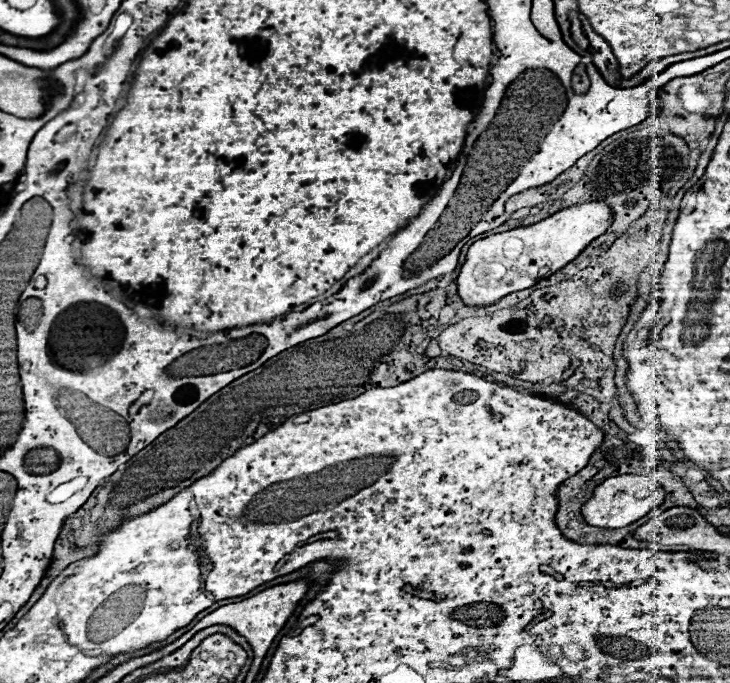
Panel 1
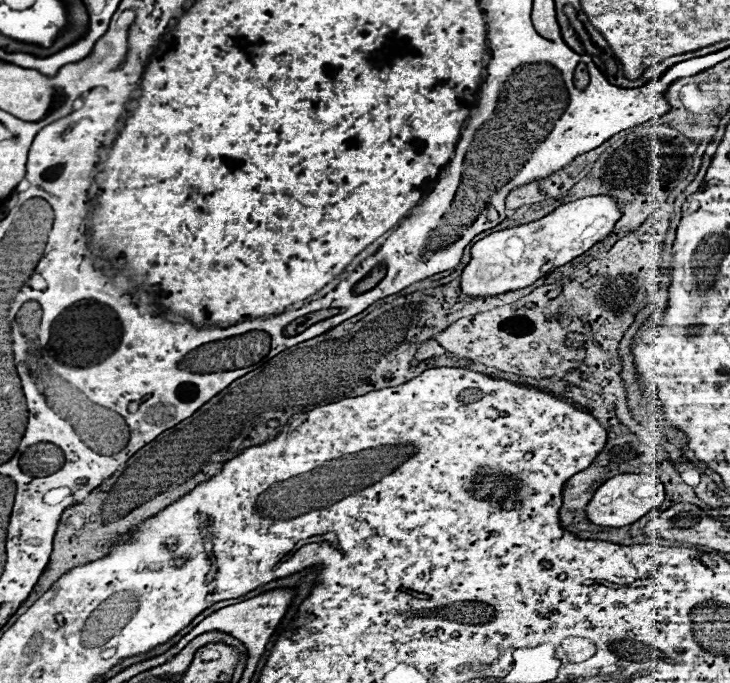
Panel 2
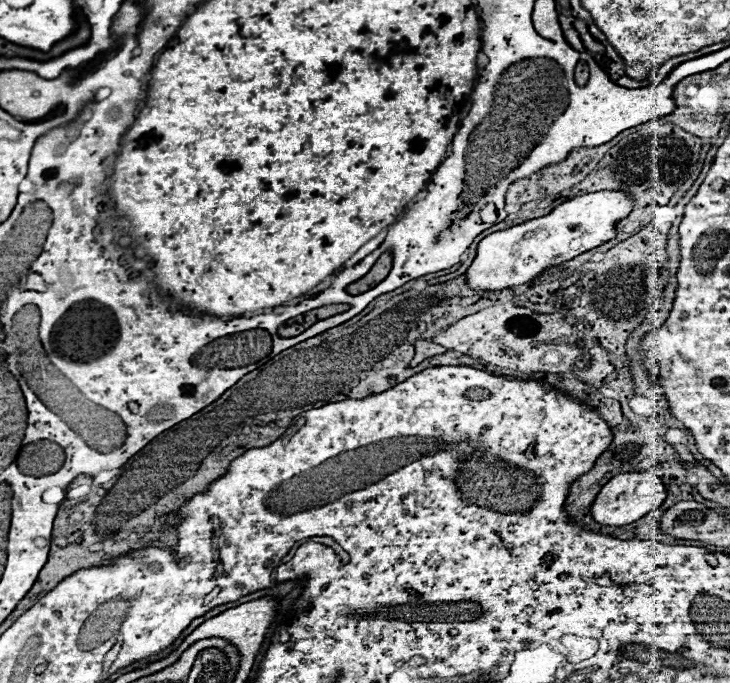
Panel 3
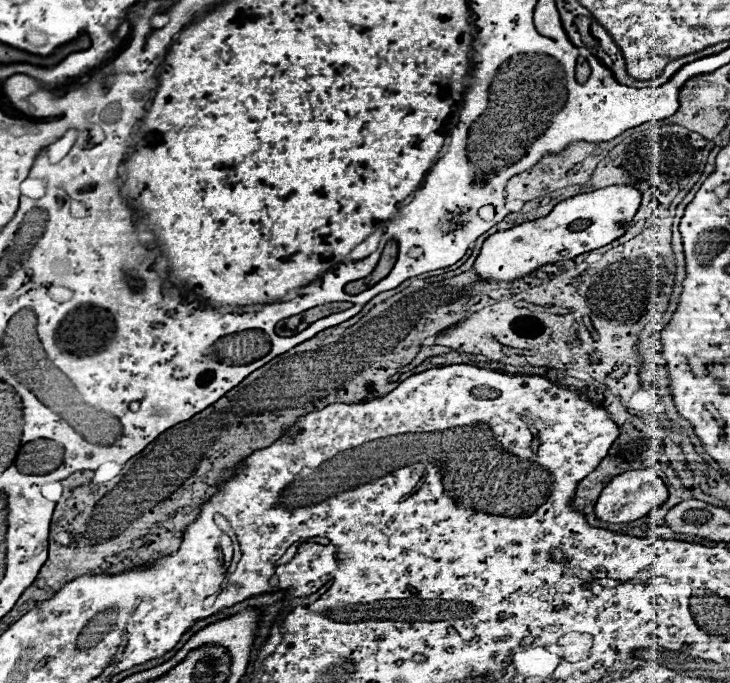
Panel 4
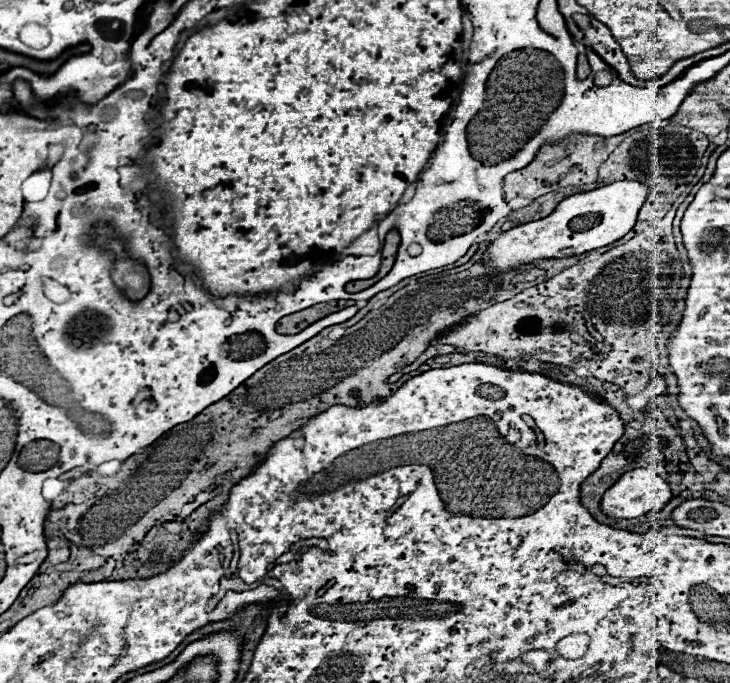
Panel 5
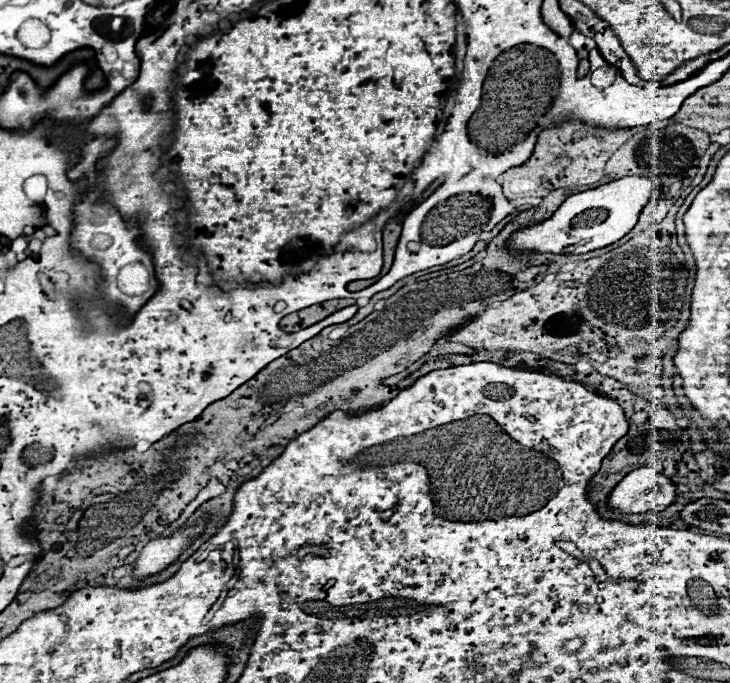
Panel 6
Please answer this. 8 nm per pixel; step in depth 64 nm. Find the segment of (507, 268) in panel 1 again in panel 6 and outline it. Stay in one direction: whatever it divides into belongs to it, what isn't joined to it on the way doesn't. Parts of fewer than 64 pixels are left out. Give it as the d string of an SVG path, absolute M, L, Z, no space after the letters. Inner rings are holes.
M624 176L618 180L612 180L608 184L602 184L598 188L568 196L566 202L554 212L552 218L544 220L542 224L518 230L510 236L508 248L512 252L552 252L552 254L584 254L592 252L604 246L610 246L618 242L622 236L626 236L638 222L638 216L642 214L644 206L656 198L662 190L662 182L658 178L648 176ZM604 208L608 210L608 218L600 224L594 224L584 218L584 212ZM582 214L582 226L576 224L576 218Z

